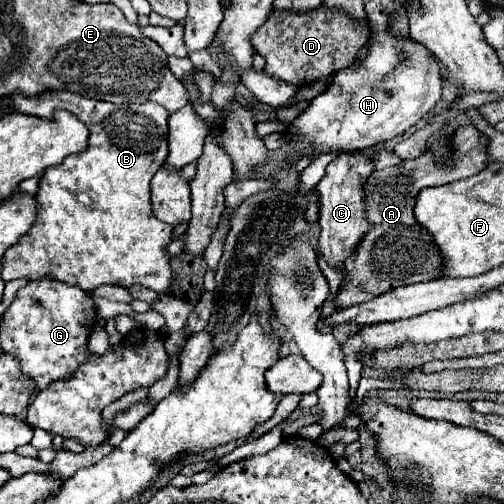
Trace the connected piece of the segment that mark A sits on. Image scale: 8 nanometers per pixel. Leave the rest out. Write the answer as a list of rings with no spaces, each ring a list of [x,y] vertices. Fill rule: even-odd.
[[[474,124],[460,126],[452,134],[452,148],[456,150],[454,162],[448,166],[438,168],[438,164],[430,164],[430,152],[426,152],[418,158],[402,160],[396,166],[372,172],[364,182],[366,218],[370,222],[370,230],[362,236],[356,250],[346,260],[346,278],[334,298],[336,310],[368,302],[400,286],[444,278],[444,256],[430,232],[414,218],[414,196],[428,186],[442,186],[458,178],[468,178],[492,162],[488,154],[488,140]]]

